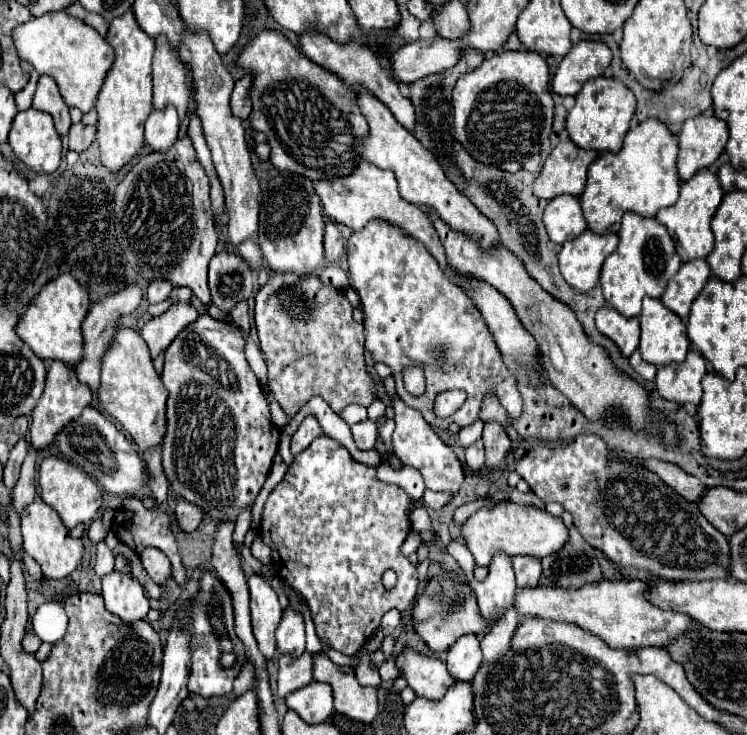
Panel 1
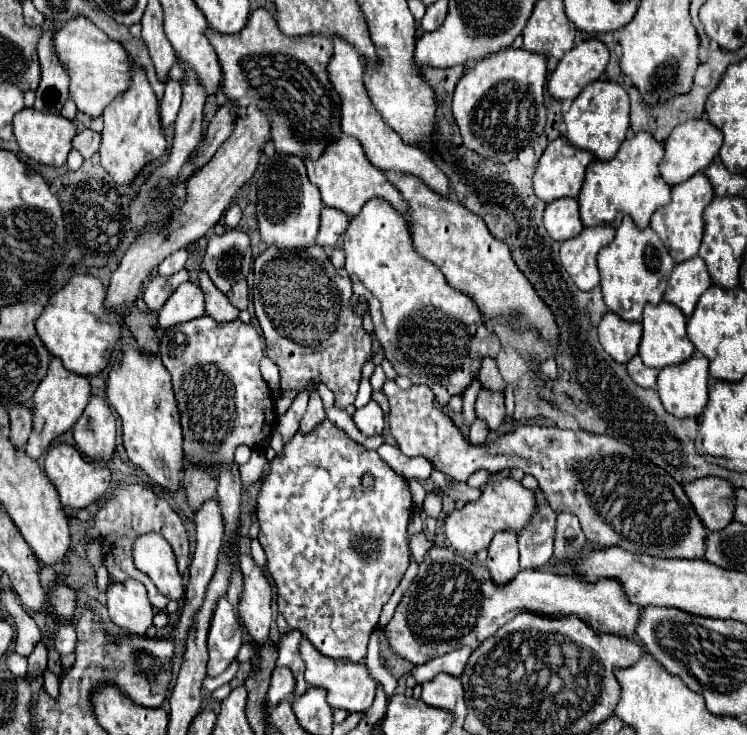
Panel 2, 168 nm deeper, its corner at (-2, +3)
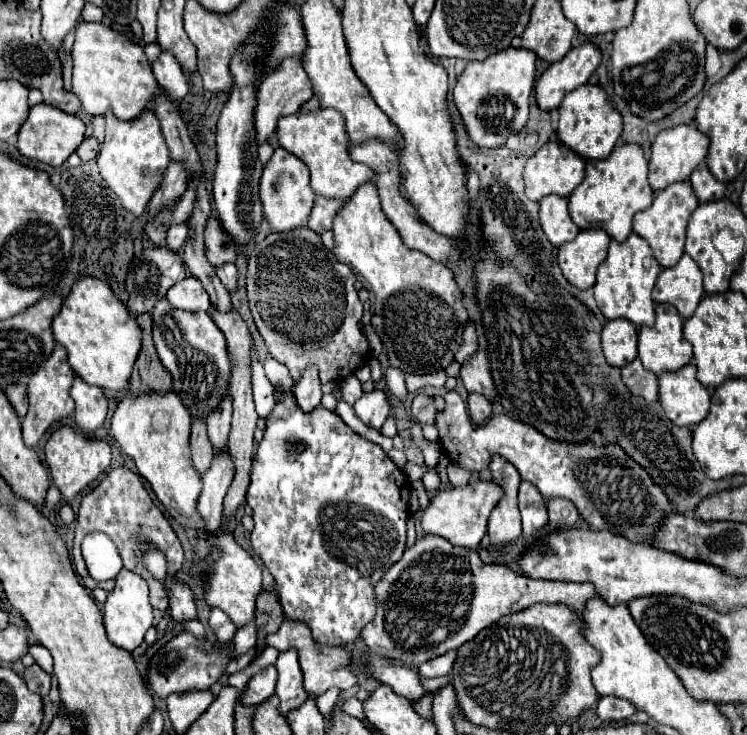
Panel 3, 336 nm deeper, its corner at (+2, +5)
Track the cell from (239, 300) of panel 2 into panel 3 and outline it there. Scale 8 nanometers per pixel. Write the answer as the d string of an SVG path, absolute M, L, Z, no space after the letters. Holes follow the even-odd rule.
M224 263L224 267L216 267L218 279L226 285L226 289L236 289L236 267L232 263Z

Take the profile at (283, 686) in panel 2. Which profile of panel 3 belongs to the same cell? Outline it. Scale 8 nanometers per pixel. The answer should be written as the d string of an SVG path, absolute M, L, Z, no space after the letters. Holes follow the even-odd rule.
M270 665L246 681L246 687L240 693L240 703L258 705L266 701L270 695L274 695L274 687L276 687L276 667Z

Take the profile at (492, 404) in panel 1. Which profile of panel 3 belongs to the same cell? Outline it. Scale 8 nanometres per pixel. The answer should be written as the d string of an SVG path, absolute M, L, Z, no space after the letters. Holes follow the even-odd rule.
M468 319L468 327L464 327L464 343L456 351L456 361L464 363L476 351L476 347L478 347L478 343L476 343L476 327L474 327L474 321Z

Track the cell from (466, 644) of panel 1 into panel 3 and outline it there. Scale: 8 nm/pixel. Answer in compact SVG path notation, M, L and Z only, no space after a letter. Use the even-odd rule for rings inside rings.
M448 651L436 659L430 659L428 663L422 663L418 667L418 671L424 677L442 677L442 675L448 675L452 671L454 659L456 659L456 651Z

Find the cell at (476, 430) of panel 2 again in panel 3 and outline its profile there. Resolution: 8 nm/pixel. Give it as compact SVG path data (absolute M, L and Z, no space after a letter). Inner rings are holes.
M470 393L470 395L468 395L468 411L470 411L472 421L484 423L484 421L490 419L490 413L492 413L492 401L486 399L486 395Z

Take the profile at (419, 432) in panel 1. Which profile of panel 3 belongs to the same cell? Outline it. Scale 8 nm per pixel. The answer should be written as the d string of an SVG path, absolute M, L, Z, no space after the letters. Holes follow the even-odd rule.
M450 391L446 397L446 409L438 413L436 427L440 431L440 445L452 461L470 471L488 469L490 455L500 453L522 475L522 479L534 483L538 491L548 497L570 499L580 511L582 519L594 529L608 529L610 533L624 535L636 543L648 543L658 529L662 517L672 511L664 491L648 477L648 473L630 459L618 445L596 447L592 443L568 445L552 441L532 427L510 419L508 415L496 415L486 423L474 423L462 397Z

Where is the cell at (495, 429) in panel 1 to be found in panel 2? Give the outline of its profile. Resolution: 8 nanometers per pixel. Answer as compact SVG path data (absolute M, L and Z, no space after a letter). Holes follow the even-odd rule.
M482 389L476 399L476 415L486 421L490 431L496 431L504 421L504 395Z

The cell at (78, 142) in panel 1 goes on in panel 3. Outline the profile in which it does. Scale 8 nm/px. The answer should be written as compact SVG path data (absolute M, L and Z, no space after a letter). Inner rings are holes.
M86 137L84 143L78 147L76 153L80 155L82 161L92 161L92 159L96 159L98 153L100 153L100 145L98 145L96 137Z

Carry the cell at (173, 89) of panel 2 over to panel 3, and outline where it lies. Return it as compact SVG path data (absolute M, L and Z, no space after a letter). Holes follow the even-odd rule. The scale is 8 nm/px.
M162 51L158 55L158 59L152 63L152 69L154 69L158 83L172 95L172 99L180 101L190 91L188 75L176 63L174 55L168 55L168 51Z

